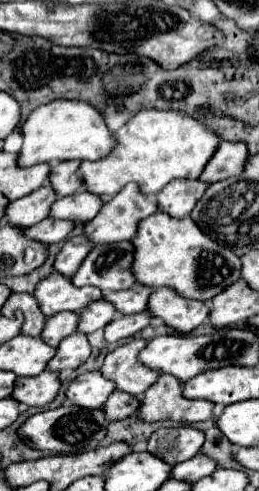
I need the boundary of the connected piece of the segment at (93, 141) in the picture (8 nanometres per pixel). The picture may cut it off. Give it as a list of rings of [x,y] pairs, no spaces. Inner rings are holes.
[[[53,100],[35,108],[21,126],[23,148],[17,158],[19,168],[35,166],[41,162],[57,164],[63,160],[101,160],[113,146],[113,134],[107,130],[101,114],[87,102],[81,100]]]

